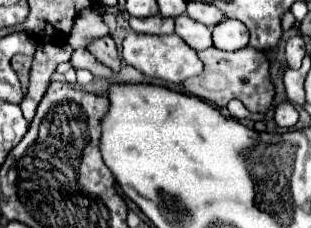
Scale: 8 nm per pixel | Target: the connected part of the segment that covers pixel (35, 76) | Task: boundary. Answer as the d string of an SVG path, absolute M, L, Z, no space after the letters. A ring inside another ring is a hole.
M54 43L38 45L38 49L34 53L32 69L30 69L30 85L28 85L28 91L20 103L26 121L32 121L34 111L38 107L38 101L44 97L46 89L52 83L52 75L56 71L56 67L62 61L70 61L72 51L74 49L68 43L64 43L64 45L54 45Z

